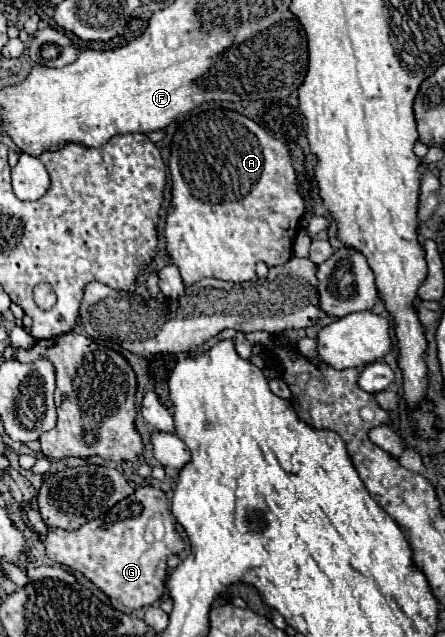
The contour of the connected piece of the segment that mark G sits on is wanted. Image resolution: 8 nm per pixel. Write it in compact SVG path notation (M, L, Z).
M141 486L131 496L123 498L119 504L115 504L103 518L95 518L81 526L79 530L49 530L45 538L45 550L47 556L63 566L69 566L73 572L83 574L89 578L101 592L105 592L109 598L125 604L127 608L143 608L153 602L157 602L165 592L165 580L167 580L167 556L181 552L185 546L181 528L177 526L167 498L163 490L153 486Z

